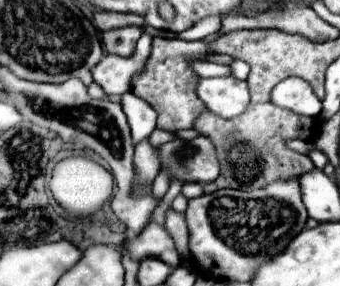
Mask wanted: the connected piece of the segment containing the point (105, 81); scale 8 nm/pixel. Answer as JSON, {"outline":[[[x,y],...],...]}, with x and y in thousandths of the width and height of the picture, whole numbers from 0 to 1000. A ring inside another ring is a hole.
{"outline":[[[424,115],[406,136],[400,178],[382,199],[341,199],[312,192],[282,234],[276,234],[276,283],[318,325],[318,332],[365,332],[388,311],[388,269],[418,255],[424,213],[441,192],[447,129]]]}

